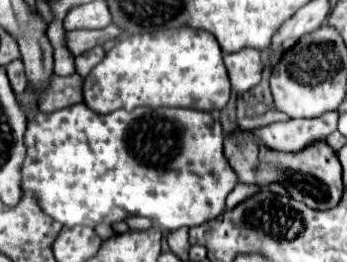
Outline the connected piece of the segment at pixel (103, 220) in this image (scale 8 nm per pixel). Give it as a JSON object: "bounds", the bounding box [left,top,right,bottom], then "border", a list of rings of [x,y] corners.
{"bounds":[21,102,239,230],"border":[[[83,102],[55,110],[51,114],[37,114],[29,124],[27,124],[27,132],[25,132],[25,146],[27,146],[27,156],[25,162],[21,166],[21,188],[23,192],[33,192],[33,196],[37,198],[37,204],[41,206],[41,210],[53,218],[55,222],[59,222],[63,228],[73,228],[73,226],[97,226],[97,224],[117,224],[127,220],[129,216],[145,216],[151,222],[155,222],[161,230],[179,230],[179,228],[191,228],[191,226],[199,226],[205,224],[213,218],[217,218],[223,208],[225,208],[225,198],[227,194],[239,184],[239,178],[235,174],[235,170],[229,166],[229,160],[225,158],[223,152],[223,126],[219,120],[211,118],[209,112],[199,112],[199,110],[189,110],[189,108],[135,108],[131,112],[127,110],[117,110],[111,114],[97,114],[93,110],[89,110]]]}

